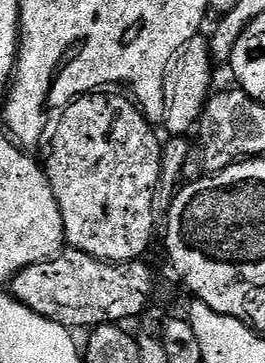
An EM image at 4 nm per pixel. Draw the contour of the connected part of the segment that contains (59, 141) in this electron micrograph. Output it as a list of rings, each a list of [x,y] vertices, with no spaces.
[[[115,92],[82,94],[58,115],[59,123],[57,118],[50,135],[51,155],[45,161],[45,169],[63,213],[66,245],[104,262],[134,262],[144,257],[155,234],[155,193],[161,190],[163,146],[146,113],[136,103],[135,107],[121,95],[111,93]]]

